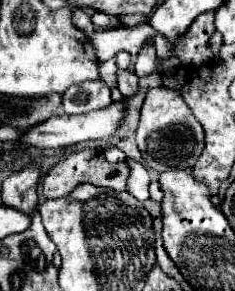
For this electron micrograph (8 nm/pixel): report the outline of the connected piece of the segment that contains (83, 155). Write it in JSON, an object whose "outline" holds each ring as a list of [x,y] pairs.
{"outline":[[[85,148],[85,150],[79,150],[79,152],[73,152],[69,154],[67,158],[63,158],[61,162],[57,162],[49,172],[47,176],[43,178],[43,196],[47,200],[55,200],[55,198],[63,198],[67,196],[77,184],[83,184],[89,180],[89,184],[95,184],[95,186],[105,186],[105,188],[113,188],[113,190],[125,190],[125,180],[127,180],[127,166],[125,164],[109,164],[105,158],[103,158],[103,152],[101,150],[95,150],[95,148]]]}

